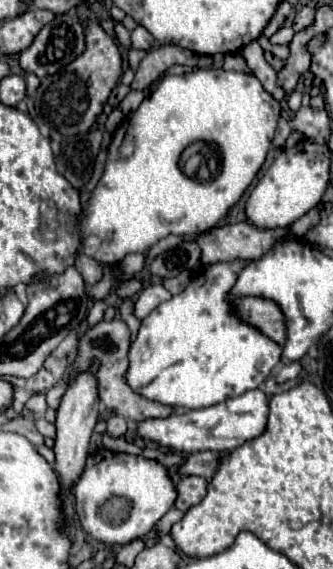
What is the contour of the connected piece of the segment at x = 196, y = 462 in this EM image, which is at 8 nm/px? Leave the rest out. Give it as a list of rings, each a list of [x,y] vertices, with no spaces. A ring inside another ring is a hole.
[[[195,452],[189,454],[185,458],[185,462],[179,466],[179,474],[187,476],[203,476],[203,478],[211,478],[215,468],[217,468],[217,460],[219,460],[219,452]]]

